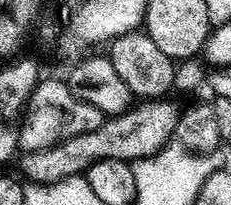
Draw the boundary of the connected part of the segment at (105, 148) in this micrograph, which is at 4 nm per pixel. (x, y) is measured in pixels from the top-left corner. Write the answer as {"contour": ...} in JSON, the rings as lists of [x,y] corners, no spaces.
{"contour":[[[168,100],[141,101],[122,114],[105,117],[94,132],[82,132],[82,136],[74,136],[45,150],[27,151],[24,159],[19,159],[20,170],[28,177],[29,183],[49,186],[58,180],[83,175],[98,160],[122,160],[136,164],[139,158],[159,155],[167,147],[164,145],[173,141],[180,116],[181,111],[175,110]]]}

